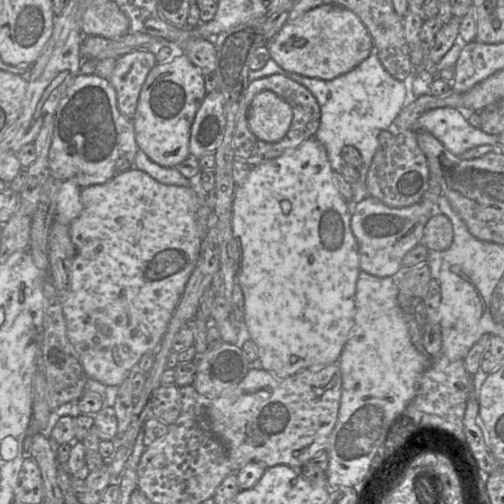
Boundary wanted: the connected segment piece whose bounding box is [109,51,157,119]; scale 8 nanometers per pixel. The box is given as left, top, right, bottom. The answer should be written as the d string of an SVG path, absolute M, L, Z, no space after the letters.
M134 51L116 59L109 81L116 90L118 109L126 118L133 119L143 83L156 64L150 51Z

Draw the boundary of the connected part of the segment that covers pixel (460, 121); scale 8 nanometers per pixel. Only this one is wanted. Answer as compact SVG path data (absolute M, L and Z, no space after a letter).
M451 107L429 110L417 120L415 130L430 132L455 156L480 145L498 145L498 135L473 127L466 112Z

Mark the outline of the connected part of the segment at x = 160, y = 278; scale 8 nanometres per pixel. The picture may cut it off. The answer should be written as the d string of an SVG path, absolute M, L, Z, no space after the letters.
M135 167L115 175L103 184L81 188L82 210L79 216L69 225L70 237L76 248L76 255L72 264L67 290L61 296L61 303L66 320L68 339L88 378L95 379L107 387L118 387L133 373L141 357L154 349L160 342L198 258L201 244L198 209L204 194L208 193L196 187L196 180L192 182L192 186L165 185Z

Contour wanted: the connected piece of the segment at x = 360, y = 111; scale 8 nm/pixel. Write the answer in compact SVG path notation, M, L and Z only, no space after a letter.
M373 51L365 60L351 71L332 80L309 78L281 68L272 58L265 66L256 71L250 71L249 83L266 76L280 74L306 87L316 98L321 111L320 127L315 138L325 147L330 165L334 171L341 172L345 163L341 156L344 146L355 147L362 156L362 164L356 169L359 179L351 184L353 196L350 204L358 204L370 196L366 179L372 158L380 148L378 136L381 131L388 130L393 121L407 104L406 87L403 81L391 76L381 64Z

